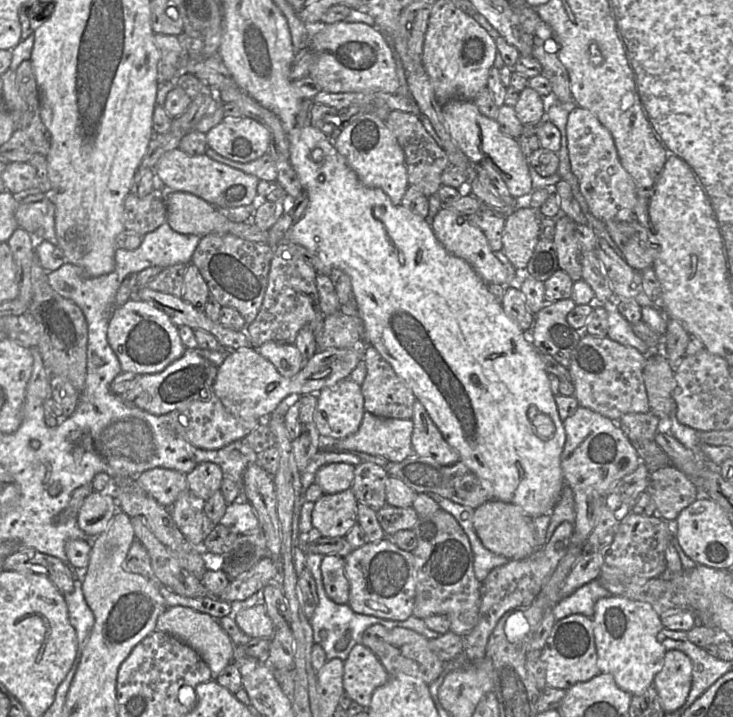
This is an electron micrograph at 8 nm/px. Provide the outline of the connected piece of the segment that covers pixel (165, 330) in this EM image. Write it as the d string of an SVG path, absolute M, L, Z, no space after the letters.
M130 298L120 307L114 307L108 323L107 340L123 372L136 375L155 374L181 358L186 350L178 327L162 310L139 298Z

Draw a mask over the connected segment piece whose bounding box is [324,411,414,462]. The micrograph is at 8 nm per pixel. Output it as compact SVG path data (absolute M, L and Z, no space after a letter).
M365 411L358 431L346 438L325 440L333 449L365 452L392 462L405 460L413 451L412 419L382 418Z

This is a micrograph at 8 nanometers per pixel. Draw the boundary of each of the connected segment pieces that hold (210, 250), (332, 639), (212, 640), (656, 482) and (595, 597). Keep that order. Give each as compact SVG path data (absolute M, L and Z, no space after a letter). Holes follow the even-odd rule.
M208 234L201 238L191 259L206 281L209 296L221 307L232 307L250 325L258 315L268 285L274 248L232 234Z
M309 553L306 557L306 567L311 571L315 582L316 582L316 588L317 588L317 594L319 598L319 604L317 608L314 611L314 614L312 618L310 619L310 624L312 626L313 630L313 640L314 643L319 644L326 654L326 659L331 660L333 658L339 658L342 661L345 661L352 648L361 642L362 635L364 631L374 625L374 624L380 624L386 628L395 628L395 627L403 627L410 630L413 630L426 638L430 639L436 639L439 638L442 634L430 630L425 622L424 619L417 618L415 616L410 616L408 619L403 621L394 621L394 620L386 620L382 618L378 618L371 615L364 615L354 612L350 606L347 604L337 604L333 602L327 595L322 581L322 572L321 572L321 563L323 560L323 555L318 553ZM321 630L328 631L328 635L326 639L322 640L320 636ZM350 634L350 640L347 645L347 647L342 651L337 651L335 648L336 643L341 640L345 635Z
M184 606L167 607L157 618L156 631L176 636L195 649L208 664L212 679L216 679L223 669L233 661L234 644L231 638L220 626L218 620L207 613Z
M673 465L650 472L646 492L655 504L657 515L664 520L677 519L684 508L699 498L694 483Z
M593 580L558 602L553 607L554 617L558 621L573 614L582 614L592 619L595 603L609 596L611 593L598 580Z

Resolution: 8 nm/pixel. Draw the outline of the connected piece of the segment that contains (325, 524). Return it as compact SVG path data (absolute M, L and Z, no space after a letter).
M351 488L335 494L324 494L314 503L313 527L324 537L345 537L358 523L358 501Z

